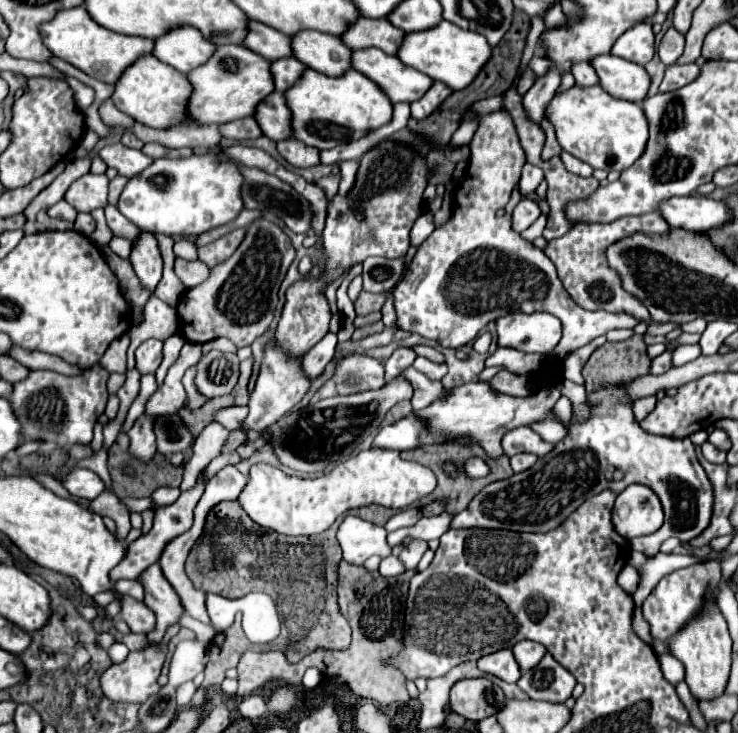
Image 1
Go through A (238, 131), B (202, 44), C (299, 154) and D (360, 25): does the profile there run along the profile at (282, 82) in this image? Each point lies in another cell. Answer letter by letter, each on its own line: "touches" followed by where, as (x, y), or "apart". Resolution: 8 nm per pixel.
A: apart
B: apart
C: apart
D: apart

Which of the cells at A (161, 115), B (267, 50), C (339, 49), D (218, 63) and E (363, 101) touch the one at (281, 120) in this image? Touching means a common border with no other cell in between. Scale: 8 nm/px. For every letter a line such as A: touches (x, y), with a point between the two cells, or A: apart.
A: apart
B: apart
C: apart
D: touches (260, 101)
E: touches (289, 113)

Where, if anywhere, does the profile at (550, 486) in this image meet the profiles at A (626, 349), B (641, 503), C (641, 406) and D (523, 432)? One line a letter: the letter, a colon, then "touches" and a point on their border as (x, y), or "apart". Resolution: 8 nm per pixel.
A: touches (606, 388)
B: touches (655, 495)
C: touches (633, 414)
D: touches (549, 452)

